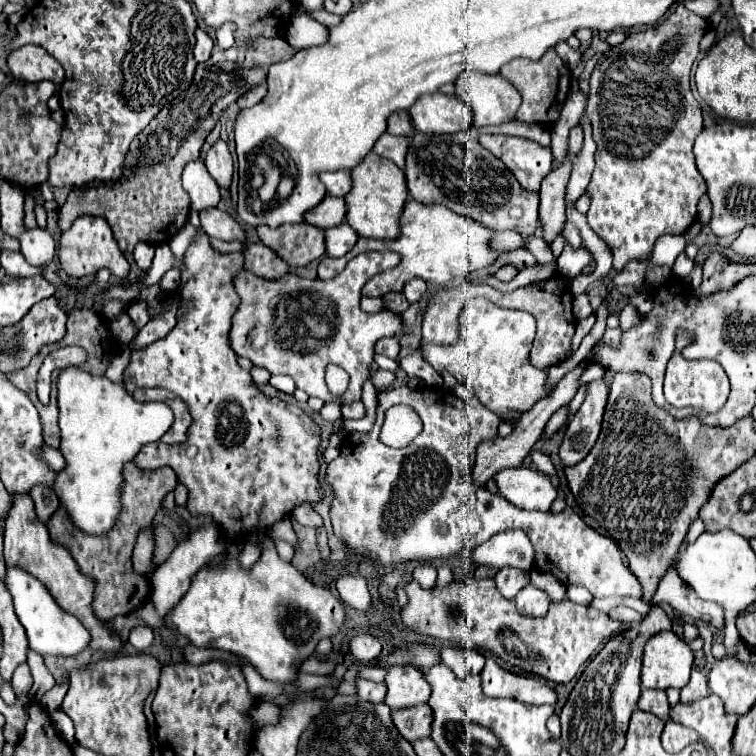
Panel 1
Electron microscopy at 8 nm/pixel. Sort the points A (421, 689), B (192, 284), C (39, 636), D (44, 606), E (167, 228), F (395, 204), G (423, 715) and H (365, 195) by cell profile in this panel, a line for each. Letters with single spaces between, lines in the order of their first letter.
A
B
C D
E
F H
G

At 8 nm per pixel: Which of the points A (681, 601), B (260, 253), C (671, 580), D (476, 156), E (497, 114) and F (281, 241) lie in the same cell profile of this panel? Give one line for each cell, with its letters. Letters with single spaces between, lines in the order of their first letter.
A C
B
D
E
F

